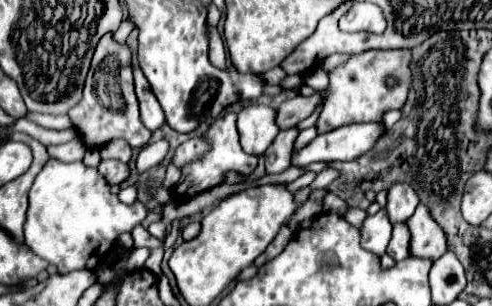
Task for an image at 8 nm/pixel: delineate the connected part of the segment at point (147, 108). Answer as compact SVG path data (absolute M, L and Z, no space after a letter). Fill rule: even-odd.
M139 67L133 69L135 75L135 93L139 99L139 107L141 107L141 121L147 125L149 131L157 131L159 127L165 125L165 117L163 117L163 109L159 105L159 101L155 99L149 81L145 79L145 75L141 73Z

